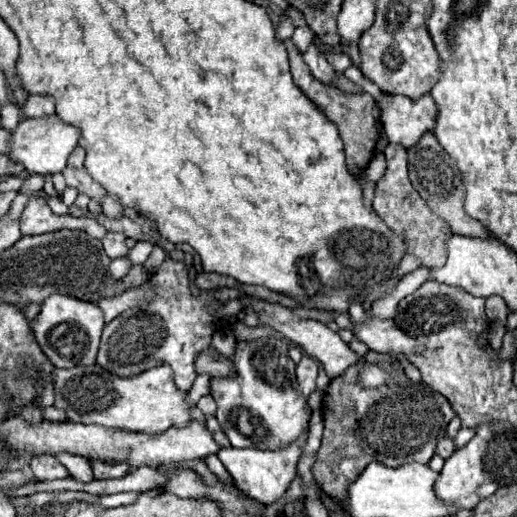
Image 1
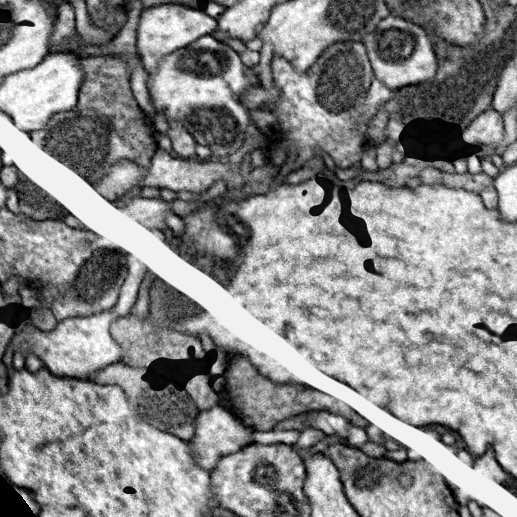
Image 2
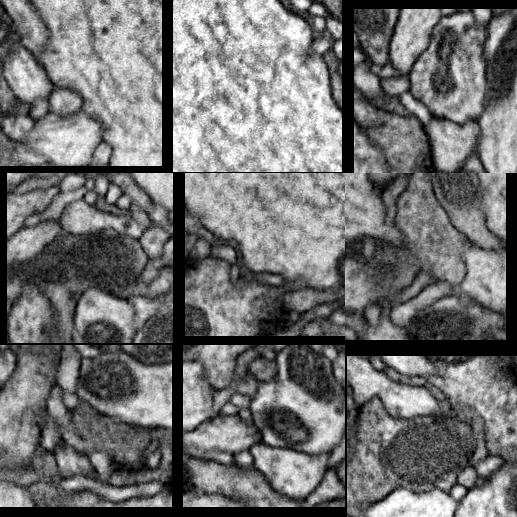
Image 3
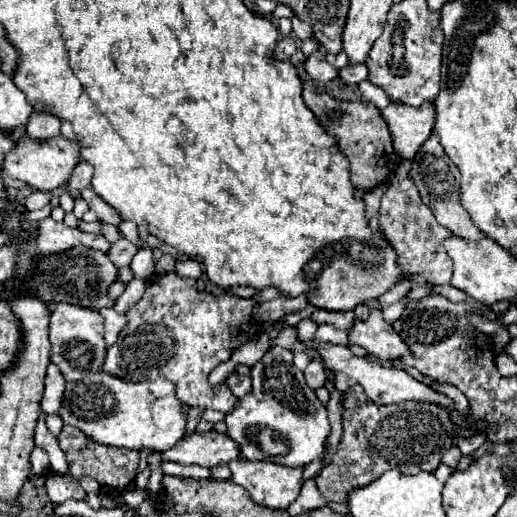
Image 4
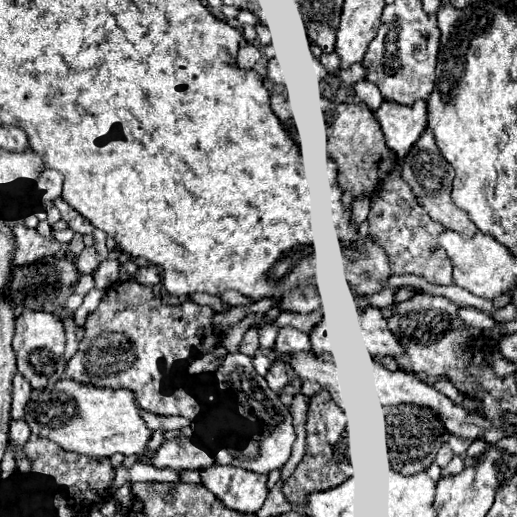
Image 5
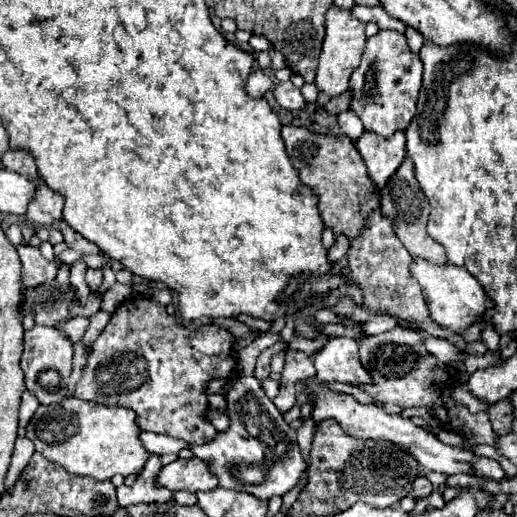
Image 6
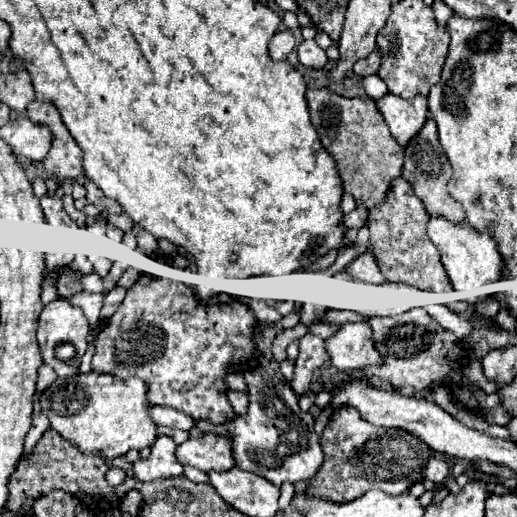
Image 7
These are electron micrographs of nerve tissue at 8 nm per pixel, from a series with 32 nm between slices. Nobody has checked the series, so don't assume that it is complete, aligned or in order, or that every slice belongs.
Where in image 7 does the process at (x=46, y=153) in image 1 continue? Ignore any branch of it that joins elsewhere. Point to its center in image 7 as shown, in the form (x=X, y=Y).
(x=30, y=141)

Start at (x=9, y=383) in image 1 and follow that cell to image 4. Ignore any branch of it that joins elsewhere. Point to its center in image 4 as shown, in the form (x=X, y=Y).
(x=0, y=338)

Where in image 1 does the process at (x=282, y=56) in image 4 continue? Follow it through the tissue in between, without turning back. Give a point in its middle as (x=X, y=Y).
(x=286, y=29)

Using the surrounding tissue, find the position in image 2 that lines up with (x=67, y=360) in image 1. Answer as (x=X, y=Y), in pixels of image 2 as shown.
(x=385, y=27)

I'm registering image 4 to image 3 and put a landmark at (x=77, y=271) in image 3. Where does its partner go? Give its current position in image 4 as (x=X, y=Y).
(x=48, y=287)

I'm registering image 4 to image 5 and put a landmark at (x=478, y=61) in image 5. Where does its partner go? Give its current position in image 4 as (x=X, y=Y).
(x=483, y=62)

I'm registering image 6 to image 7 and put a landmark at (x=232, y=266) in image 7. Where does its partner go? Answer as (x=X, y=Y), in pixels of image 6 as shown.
(x=212, y=301)

